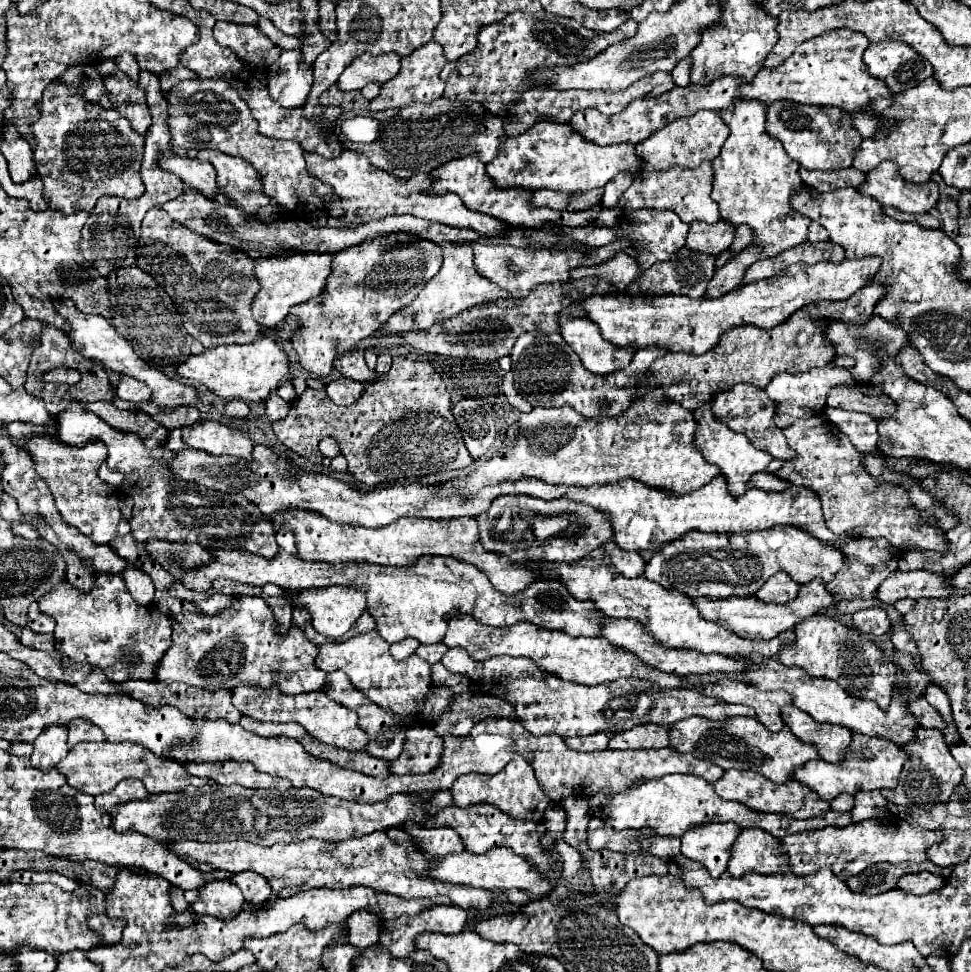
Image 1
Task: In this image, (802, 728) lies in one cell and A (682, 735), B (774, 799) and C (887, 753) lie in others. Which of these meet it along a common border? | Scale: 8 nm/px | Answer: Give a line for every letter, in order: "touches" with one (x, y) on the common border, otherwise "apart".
A: touches (803, 741)
B: apart
C: touches (843, 755)

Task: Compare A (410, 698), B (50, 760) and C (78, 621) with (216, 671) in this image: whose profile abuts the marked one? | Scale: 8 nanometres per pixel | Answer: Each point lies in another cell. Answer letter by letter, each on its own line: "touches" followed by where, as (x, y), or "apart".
A: touches (315, 665)
B: apart
C: touches (167, 649)

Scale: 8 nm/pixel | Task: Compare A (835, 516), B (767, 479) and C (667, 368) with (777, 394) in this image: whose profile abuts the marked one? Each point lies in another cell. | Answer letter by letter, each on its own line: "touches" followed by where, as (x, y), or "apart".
A: touches (800, 418)
B: apart
C: touches (795, 372)

